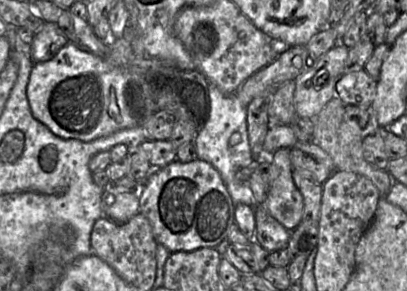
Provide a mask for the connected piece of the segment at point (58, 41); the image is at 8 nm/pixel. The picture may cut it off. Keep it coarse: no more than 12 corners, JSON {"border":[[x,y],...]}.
{"border":[[46,22],[29,46],[34,63],[51,60],[68,43]]}

